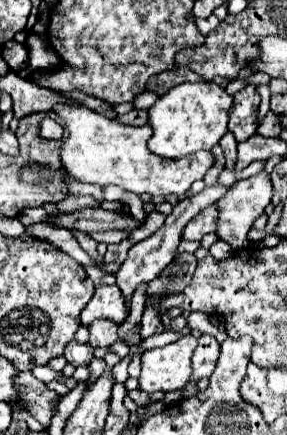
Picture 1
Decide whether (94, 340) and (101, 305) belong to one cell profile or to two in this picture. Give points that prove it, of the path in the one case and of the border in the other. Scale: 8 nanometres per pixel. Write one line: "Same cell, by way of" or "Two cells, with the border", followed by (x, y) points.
Two cells, with the border (88, 326), (91, 325), (93, 321), (99, 319), (108, 319), (109, 321), (113, 321), (113, 323), (116, 323), (118, 326)

